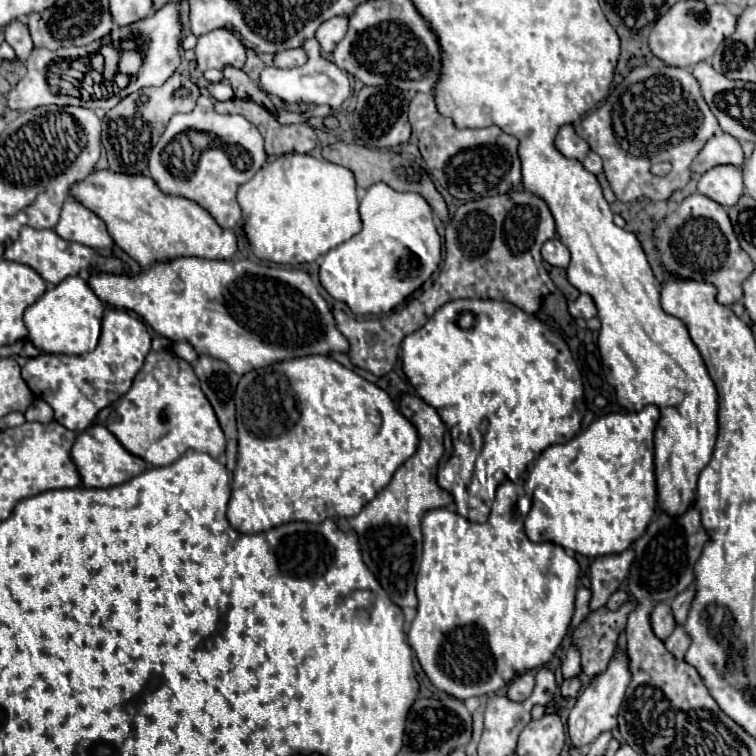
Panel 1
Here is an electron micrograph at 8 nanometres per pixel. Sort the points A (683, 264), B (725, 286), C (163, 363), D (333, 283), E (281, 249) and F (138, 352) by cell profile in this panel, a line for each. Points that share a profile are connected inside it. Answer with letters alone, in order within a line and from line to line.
A B
C
D
E
F

